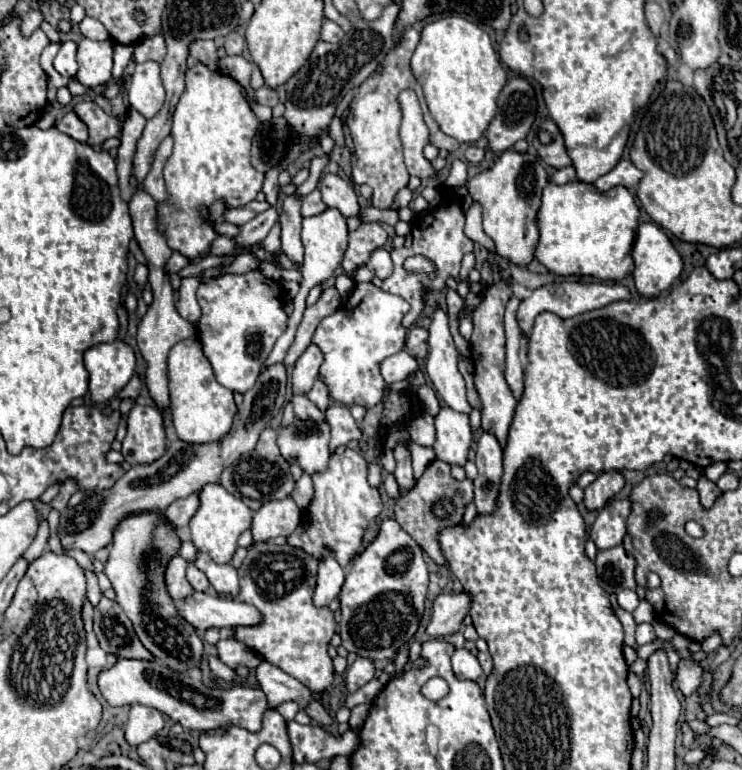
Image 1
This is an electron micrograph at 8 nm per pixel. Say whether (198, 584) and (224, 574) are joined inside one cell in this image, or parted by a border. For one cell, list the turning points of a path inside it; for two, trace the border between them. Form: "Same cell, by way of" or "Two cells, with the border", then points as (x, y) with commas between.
Two cells, with the border (193, 563), (199, 570), (201, 570), (201, 572), (203, 572), (203, 574), (205, 574), (205, 576), (207, 576), (210, 582), (211, 590)

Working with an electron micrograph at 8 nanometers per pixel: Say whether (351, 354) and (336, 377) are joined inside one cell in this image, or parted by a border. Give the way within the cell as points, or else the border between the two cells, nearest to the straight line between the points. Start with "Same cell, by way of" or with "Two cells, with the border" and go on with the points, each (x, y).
Same cell, by way of (347, 365)

